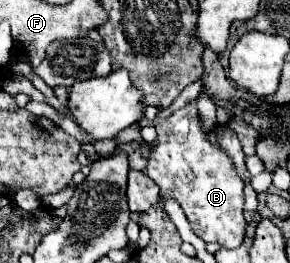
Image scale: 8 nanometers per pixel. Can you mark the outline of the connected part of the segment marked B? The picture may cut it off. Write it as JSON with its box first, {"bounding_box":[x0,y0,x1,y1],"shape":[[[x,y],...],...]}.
{"bounding_box":[148,103,246,247],"shape":[[[190,103],[184,109],[176,111],[174,115],[170,115],[166,121],[156,125],[158,131],[158,141],[150,153],[150,161],[148,161],[148,177],[156,181],[156,185],[160,185],[160,193],[162,197],[172,197],[180,203],[182,211],[186,213],[194,233],[204,239],[206,243],[220,243],[222,247],[240,247],[244,241],[244,229],[246,229],[246,221],[242,215],[242,207],[244,207],[244,183],[238,179],[234,165],[230,165],[230,157],[216,145],[210,145],[206,139],[206,133],[202,131],[200,125],[200,117],[198,117],[198,109]]]}

